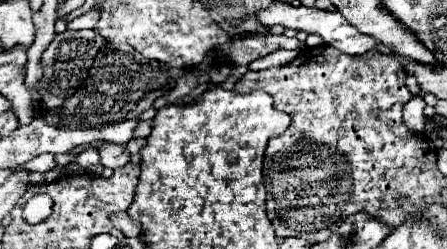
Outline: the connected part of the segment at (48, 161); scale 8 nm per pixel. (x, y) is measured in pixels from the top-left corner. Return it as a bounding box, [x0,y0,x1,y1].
[20,153,58,173]

